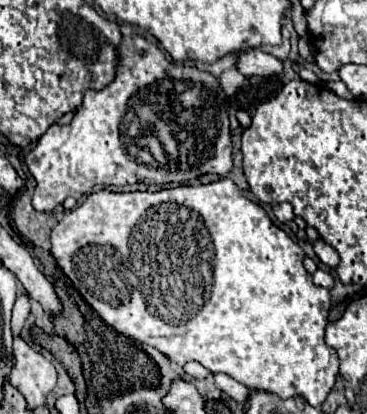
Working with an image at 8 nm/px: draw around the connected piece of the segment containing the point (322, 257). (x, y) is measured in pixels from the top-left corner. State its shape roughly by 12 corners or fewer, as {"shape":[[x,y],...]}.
{"shape":[[322,238],[314,242],[318,260],[328,268],[340,262],[338,252]]}

